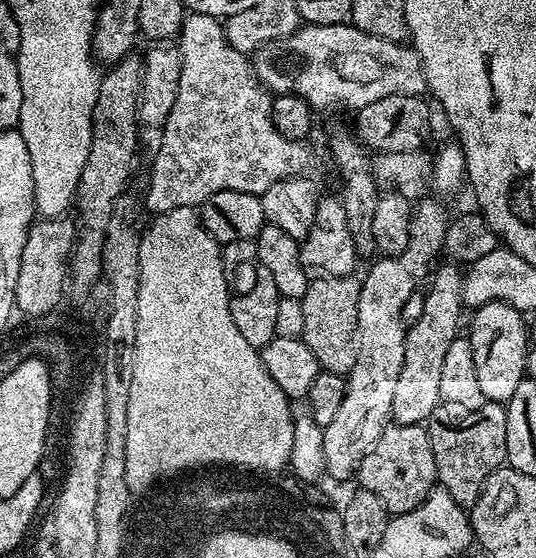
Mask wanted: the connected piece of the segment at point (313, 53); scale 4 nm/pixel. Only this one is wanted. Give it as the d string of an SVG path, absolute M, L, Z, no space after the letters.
M349 22L319 27L299 26L290 35L273 39L271 43L265 43L253 52L252 66L259 83L266 88L267 92L274 95L295 95L303 99L312 109L322 106L346 106L357 109L364 105L372 105L372 101L380 101L389 95L421 96L427 90L422 61L413 46L372 37Z

